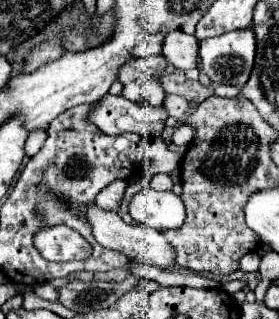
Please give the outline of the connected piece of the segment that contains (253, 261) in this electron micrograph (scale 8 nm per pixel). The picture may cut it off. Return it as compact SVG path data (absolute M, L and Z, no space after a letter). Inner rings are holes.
M246 253L246 255L240 259L240 271L256 273L256 271L258 271L258 265L260 265L260 255L258 255L258 253Z

